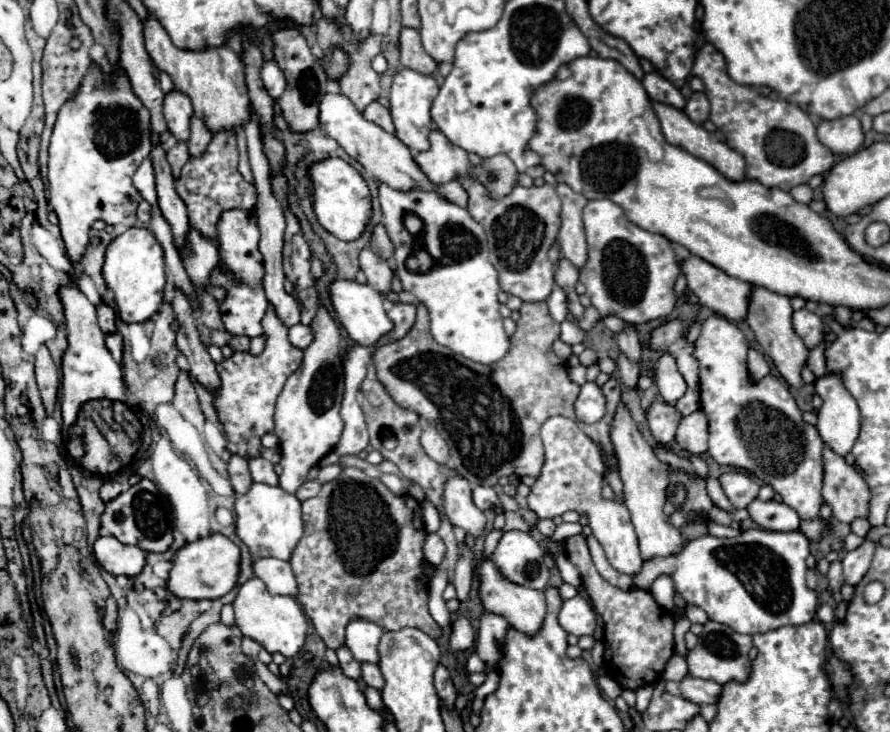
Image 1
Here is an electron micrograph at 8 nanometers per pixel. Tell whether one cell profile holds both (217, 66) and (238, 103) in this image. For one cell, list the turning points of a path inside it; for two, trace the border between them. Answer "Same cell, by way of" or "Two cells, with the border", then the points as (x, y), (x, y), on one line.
Same cell, by way of (220, 84)

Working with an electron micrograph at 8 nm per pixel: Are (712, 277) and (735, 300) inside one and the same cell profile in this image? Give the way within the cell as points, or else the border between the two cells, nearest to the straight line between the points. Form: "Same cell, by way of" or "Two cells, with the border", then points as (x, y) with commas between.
Same cell, by way of (720, 292)

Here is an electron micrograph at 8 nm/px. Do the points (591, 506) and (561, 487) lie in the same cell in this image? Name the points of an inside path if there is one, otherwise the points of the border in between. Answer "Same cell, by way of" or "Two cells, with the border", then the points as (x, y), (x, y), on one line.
Same cell, by way of (575, 497)

